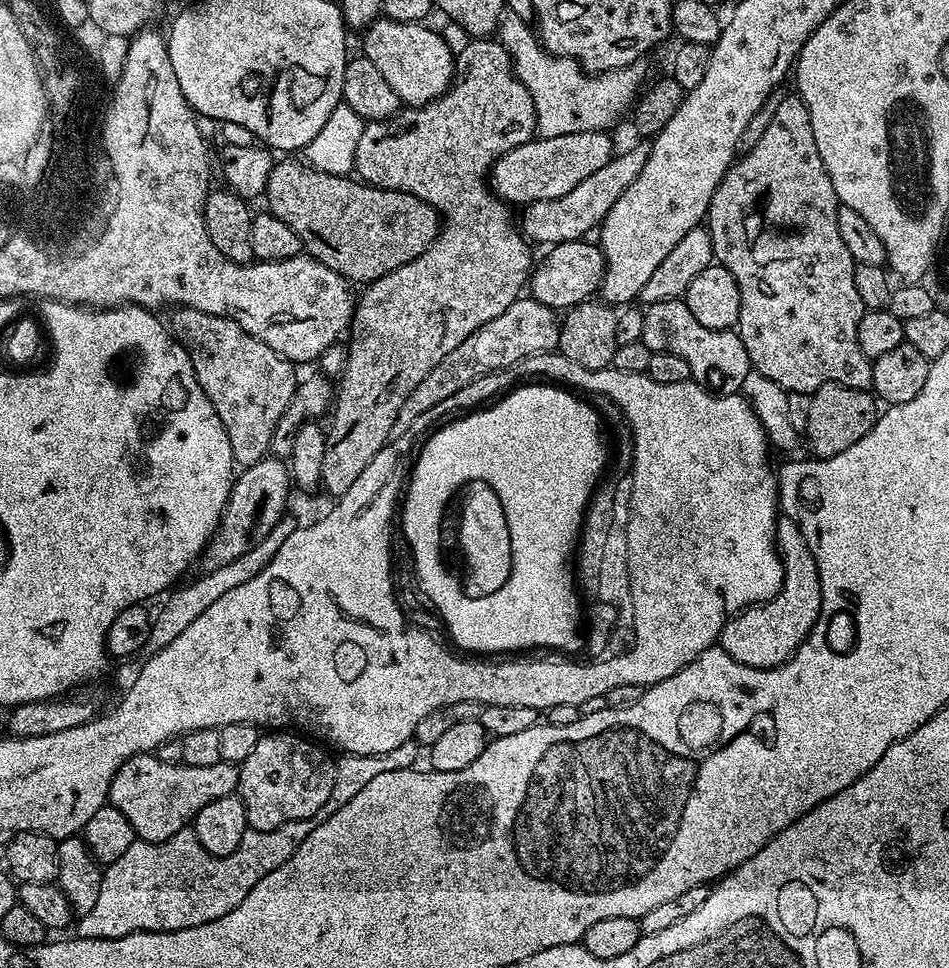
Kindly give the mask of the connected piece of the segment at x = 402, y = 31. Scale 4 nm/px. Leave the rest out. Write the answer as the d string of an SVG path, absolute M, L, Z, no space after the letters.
M377 18L375 22L363 29L364 48L362 55L374 62L375 68L386 78L386 83L398 94L401 105L420 108L431 100L438 99L448 91L454 75L454 55L450 46L447 45L443 35L432 28L423 28L420 22L397 22L387 18Z

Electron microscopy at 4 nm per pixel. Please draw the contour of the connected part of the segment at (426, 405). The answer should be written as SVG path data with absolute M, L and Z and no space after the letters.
M531 298L515 300L498 318L490 318L458 350L446 354L414 390L410 390L410 398L402 402L402 410L398 410L398 418L394 418L394 426L390 426L390 440L398 438L414 423L414 418L422 418L426 410L438 406L438 402L446 402L450 394L458 394L462 386L474 382L474 378L485 376L487 372L501 372L519 360L537 356L543 352L554 352L560 347L560 320L553 309L542 302Z

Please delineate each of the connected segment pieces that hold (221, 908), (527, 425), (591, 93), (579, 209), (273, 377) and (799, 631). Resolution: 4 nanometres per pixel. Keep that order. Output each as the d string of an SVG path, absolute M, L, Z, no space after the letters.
M409 742L397 746L395 750L386 750L386 754L341 755L336 760L334 790L330 798L326 798L326 806L322 806L318 814L314 814L310 820L286 822L286 826L278 826L269 832L246 831L242 834L242 842L238 842L238 850L234 850L229 856L215 856L207 852L202 842L198 842L191 827L183 828L178 834L157 844L137 838L130 850L126 850L126 854L118 858L118 862L103 869L102 891L98 893L98 902L94 905L94 910L75 921L75 935L82 940L113 940L135 932L173 932L186 930L190 926L202 926L206 922L222 918L222 914L230 914L230 910L234 910L234 906L238 906L238 902L242 902L242 898L246 898L246 894L250 894L250 890L254 890L254 886L258 886L258 882L262 882L262 878L266 878L270 870L278 870L278 866L282 866L282 862L286 862L290 854L294 854L294 850L298 850L298 846L306 842L306 834L310 834L316 824L321 824L337 810L342 810L342 806L346 806L346 802L350 802L350 798L360 793L370 781L378 778L378 774L413 767L417 763L415 747L417 748L415 743Z
M528 382L523 386L513 387L491 406L469 411L456 418L461 420L440 426L445 428L437 427L437 432L423 441L424 449L422 444L416 465L413 468L411 465L410 479L402 496L402 512L404 508L407 547L418 548L418 554L422 554L422 550L428 554L428 546L432 548L432 544L436 542L436 534L440 534L440 526L444 530L444 524L440 524L442 506L450 500L452 490L466 480L478 478L492 484L500 494L496 496L500 508L506 508L506 512L510 514L514 542L510 562L512 574L508 584L498 594L476 602L438 600L440 604L435 609L452 635L451 643L457 649L465 648L468 651L465 653L516 654L519 653L516 652L519 648L561 648L564 652L572 653L577 651L576 628L580 625L581 614L575 609L578 598L569 589L566 557L576 526L583 522L583 510L589 504L593 481L598 475L604 474L606 463L604 444L600 441L600 420L596 417L595 410L586 401L571 394L576 395L548 382Z
M505 11L500 18L498 39L512 55L512 62L516 76L530 90L530 98L534 98L536 111L536 130L540 136L561 136L562 134L578 134L579 132L598 132L611 129L611 124L620 115L627 113L633 107L638 93L641 91L640 83L644 80L644 64L637 62L625 68L615 68L609 72L589 74L581 68L580 63L570 59L569 56L553 56L547 52L540 43L533 25L527 20L518 18L518 14Z
M644 143L630 149L629 152L622 153L621 156L619 153L613 160L606 162L602 170L590 174L590 178L585 178L583 182L578 182L578 186L574 186L570 194L562 194L562 198L539 200L527 205L523 209L524 224L522 220L525 237L533 245L544 244L543 246L585 239L591 228L593 231L603 224L610 206L614 206L618 198L622 198L626 186L630 186L630 182L634 182L634 178L642 174L642 166L646 166L649 151L649 145Z
M173 307L172 324L170 320L170 331L176 341L188 352L190 362L194 366L194 374L198 378L198 386L210 398L218 418L222 418L222 426L226 430L226 438L230 438L230 450L232 459L241 469L249 468L265 459L269 455L272 439L274 438L274 426L278 426L278 418L290 406L290 398L294 394L298 383L297 369L293 361L285 360L266 342L254 338L238 322L234 322L229 316L215 316L206 314L202 310L193 308Z
M784 516L777 521L776 545L784 570L779 594L772 600L741 609L735 616L729 617L718 641L735 661L755 668L775 668L784 664L808 636L821 610L821 580L818 578L817 562L796 520Z

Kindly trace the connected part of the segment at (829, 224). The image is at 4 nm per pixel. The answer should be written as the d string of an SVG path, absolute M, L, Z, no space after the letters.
M788 94L778 103L778 108L770 121L770 126L762 133L756 145L749 147L743 155L733 163L722 178L722 182L714 190L714 198L710 198L706 227L712 239L712 254L715 263L721 264L730 274L734 274L734 282L738 282L740 295L740 322L738 331L746 346L748 361L771 382L776 382L789 394L817 392L824 384L841 384L851 388L865 390L872 387L872 361L862 354L862 346L858 346L858 322L864 317L865 306L854 283L854 270L857 262L846 250L842 237L838 234L838 214L841 207L836 197L834 182L830 182L830 174L826 174L826 166L822 162L822 154L818 154L818 142L814 142L814 126L810 126L810 110L799 94Z

